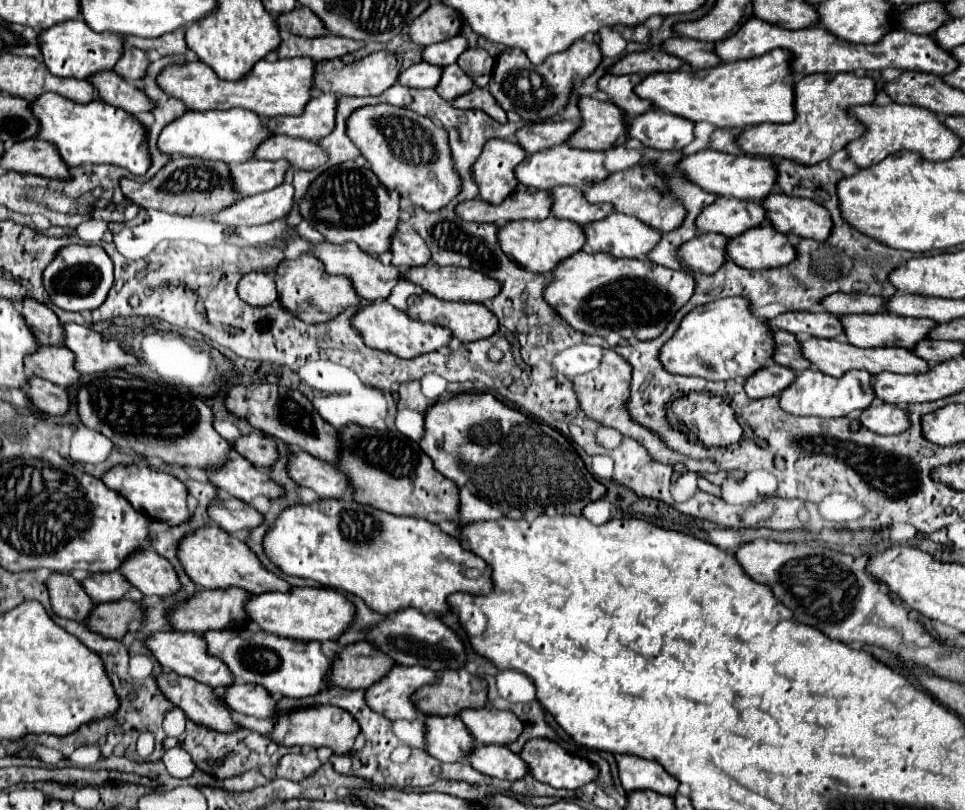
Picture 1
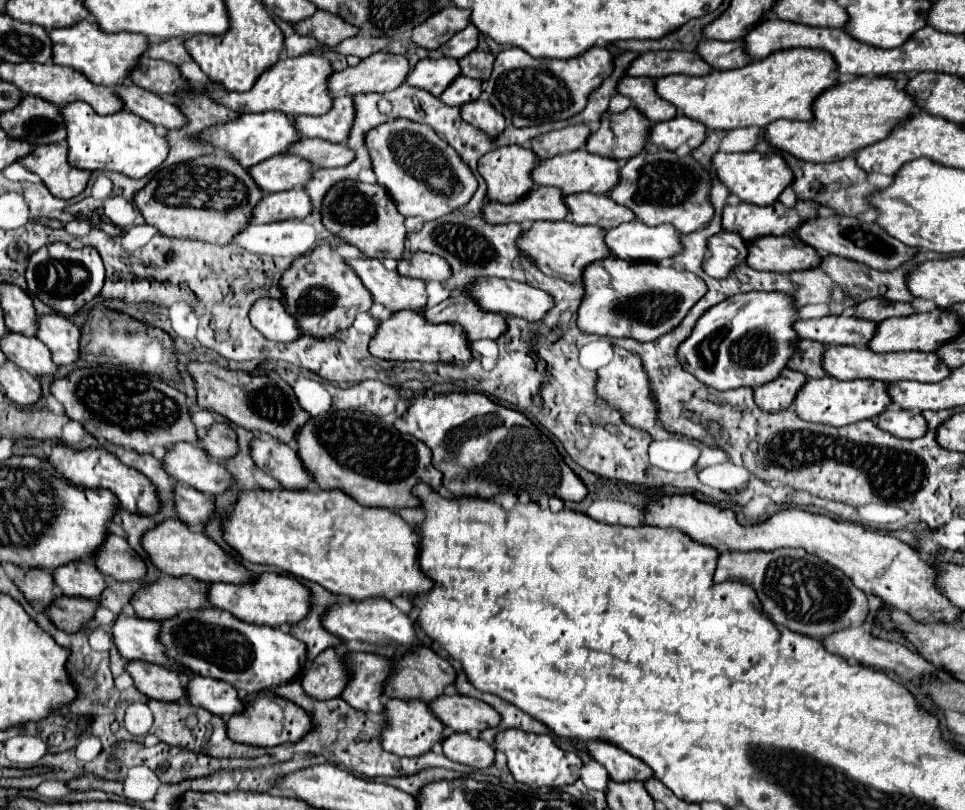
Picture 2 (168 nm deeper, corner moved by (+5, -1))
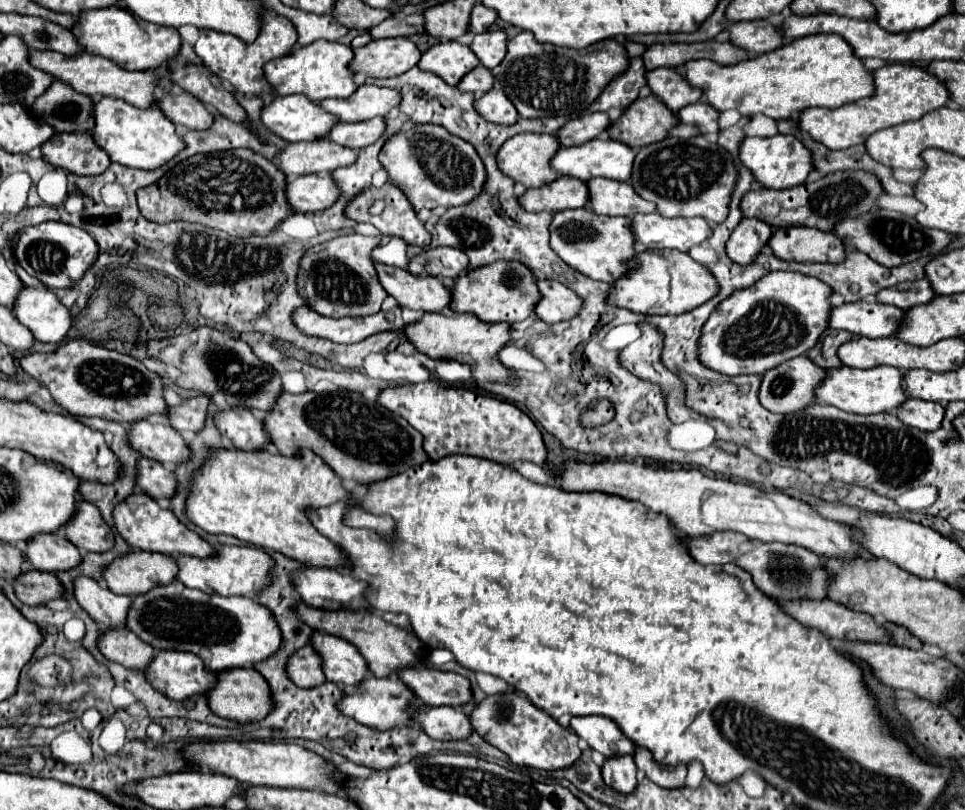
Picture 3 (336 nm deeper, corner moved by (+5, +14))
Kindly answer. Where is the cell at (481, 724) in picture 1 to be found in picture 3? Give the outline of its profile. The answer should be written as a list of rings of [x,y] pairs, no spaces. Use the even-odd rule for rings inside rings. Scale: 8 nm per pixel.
[[[417,665],[403,669],[397,675],[401,677],[401,681],[407,681],[407,685],[415,689],[415,695],[429,707],[461,707],[473,701],[469,679],[457,673],[445,673],[429,669],[425,665]]]

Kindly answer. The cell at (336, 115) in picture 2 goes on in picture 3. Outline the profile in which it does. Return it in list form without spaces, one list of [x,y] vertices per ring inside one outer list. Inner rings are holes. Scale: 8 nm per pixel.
[[[359,85],[357,91],[347,99],[323,99],[321,109],[335,115],[339,121],[359,123],[373,119],[377,115],[387,115],[395,105],[399,105],[399,93],[395,89],[375,87],[375,85]]]

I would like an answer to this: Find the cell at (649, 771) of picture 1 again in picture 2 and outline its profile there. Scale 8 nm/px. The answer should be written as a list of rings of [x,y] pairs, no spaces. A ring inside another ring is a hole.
[[[587,744],[587,752],[593,760],[603,764],[609,772],[609,776],[615,782],[627,782],[627,780],[647,780],[653,776],[651,768],[647,764],[639,762],[639,758],[623,752],[621,748],[615,748],[615,744]]]

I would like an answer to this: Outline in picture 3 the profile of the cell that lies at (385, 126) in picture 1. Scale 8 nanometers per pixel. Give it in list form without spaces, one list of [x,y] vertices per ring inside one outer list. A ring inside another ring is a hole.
[[[429,123],[413,125],[411,129],[389,137],[379,153],[379,161],[415,211],[421,207],[433,211],[463,205],[479,195],[485,181],[485,167],[473,145],[451,135],[447,129]]]

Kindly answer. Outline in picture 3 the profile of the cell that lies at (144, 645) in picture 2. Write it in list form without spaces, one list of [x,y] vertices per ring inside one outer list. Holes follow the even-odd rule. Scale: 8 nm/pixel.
[[[79,577],[75,581],[75,597],[99,627],[117,629],[127,625],[127,613],[133,599],[127,595],[115,595],[105,583]]]

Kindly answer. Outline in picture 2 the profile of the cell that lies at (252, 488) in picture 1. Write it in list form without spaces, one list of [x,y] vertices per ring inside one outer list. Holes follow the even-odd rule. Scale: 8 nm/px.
[[[173,444],[163,458],[163,466],[177,482],[183,482],[207,496],[221,494],[233,484],[233,476],[227,468],[219,462],[211,462],[199,444]]]

